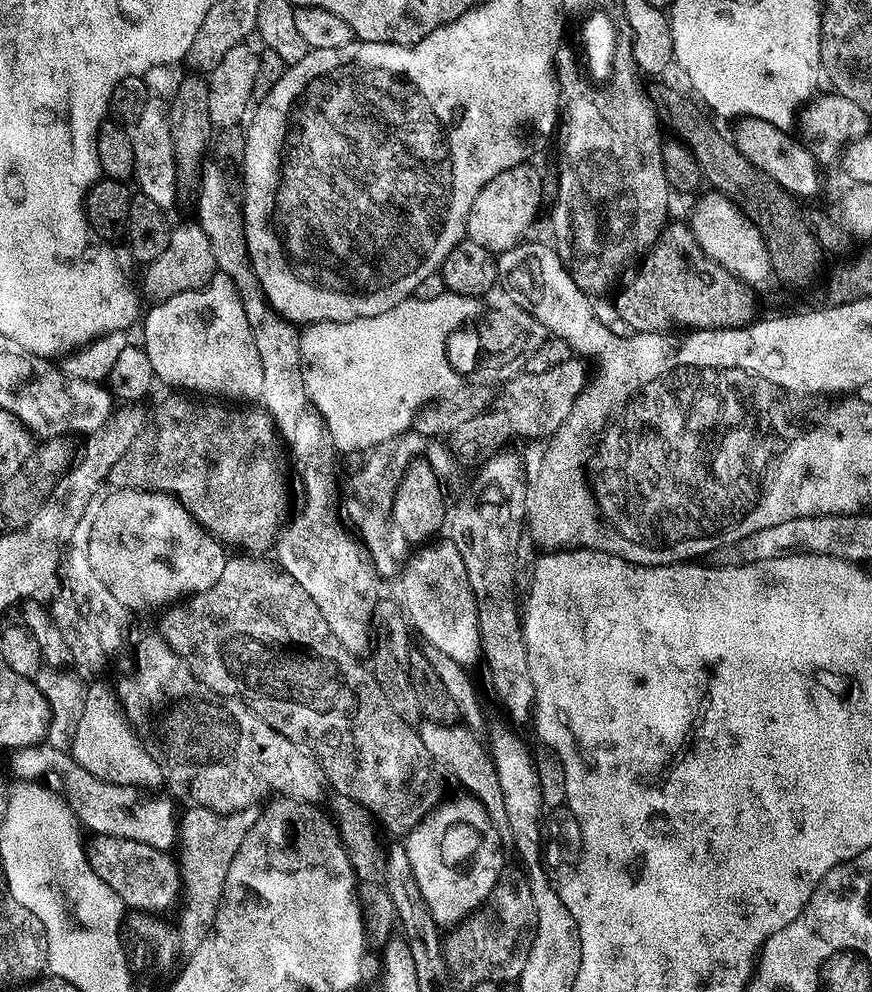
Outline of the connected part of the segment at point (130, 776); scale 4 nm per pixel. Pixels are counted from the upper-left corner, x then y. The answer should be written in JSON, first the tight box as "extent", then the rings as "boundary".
{"extent":[70,684,162,788],"boundary":[[[96,684],[89,690],[88,697],[83,697],[83,704],[84,713],[79,713],[70,741],[70,752],[76,763],[110,784],[145,784],[148,788],[159,785],[162,780],[160,768],[151,751],[137,736],[115,691],[104,684]]]}

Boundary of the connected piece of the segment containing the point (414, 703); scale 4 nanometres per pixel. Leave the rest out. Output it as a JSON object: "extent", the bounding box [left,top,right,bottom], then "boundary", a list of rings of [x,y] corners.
{"extent":[370,598,422,726],"boundary":[[[380,598],[377,599],[376,609],[372,615],[372,626],[374,629],[374,643],[370,649],[370,657],[372,656],[370,671],[374,680],[382,690],[382,694],[386,694],[386,702],[390,702],[390,706],[394,706],[394,710],[399,716],[407,724],[413,726],[419,725],[422,720],[422,713],[418,706],[418,694],[414,694],[414,682],[410,682],[410,654],[414,651],[412,640],[408,637],[408,632],[410,633],[410,621],[403,607],[397,601],[395,604],[392,600]]]}

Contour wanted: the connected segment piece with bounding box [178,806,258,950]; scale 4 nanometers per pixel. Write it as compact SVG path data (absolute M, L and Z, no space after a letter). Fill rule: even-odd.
M195 806L187 810L189 812L185 816L183 813L178 820L178 865L182 885L182 903L178 913L180 936L184 939L185 949L191 950L200 945L211 929L216 911L220 909L220 900L224 897L230 864L234 862L234 856L248 837L248 832L255 826L258 816L252 810L227 814Z

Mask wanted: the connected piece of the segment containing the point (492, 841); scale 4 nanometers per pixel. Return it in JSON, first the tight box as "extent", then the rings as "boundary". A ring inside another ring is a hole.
{"extent":[406,794,505,926],"boundary":[[[471,794],[463,795],[454,797],[449,804],[433,807],[406,837],[420,897],[440,926],[456,926],[471,916],[492,893],[505,867],[501,841],[484,812],[484,805]]]}

